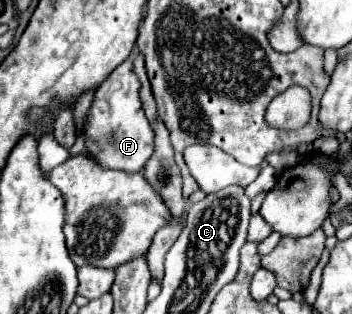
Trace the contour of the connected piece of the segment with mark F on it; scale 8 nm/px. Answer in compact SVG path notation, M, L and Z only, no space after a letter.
M131 58L117 66L109 74L109 78L97 88L93 106L85 120L85 136L89 154L93 154L99 164L115 170L137 172L153 154L153 130L141 108L139 82L133 74Z

